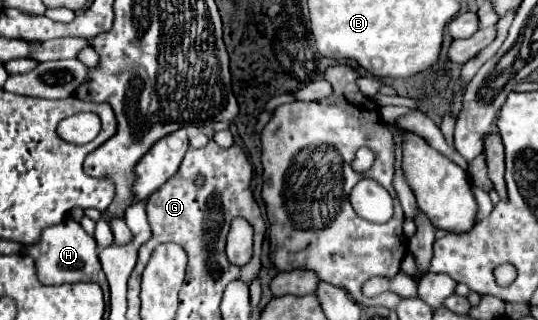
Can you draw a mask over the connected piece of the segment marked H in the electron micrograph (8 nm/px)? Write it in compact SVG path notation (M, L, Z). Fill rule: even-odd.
M67 220L57 226L45 228L41 240L27 248L27 254L37 264L37 276L43 284L67 284L67 282L95 282L103 288L105 300L109 300L109 284L101 270L101 262L97 258L95 238L89 236L79 222Z

